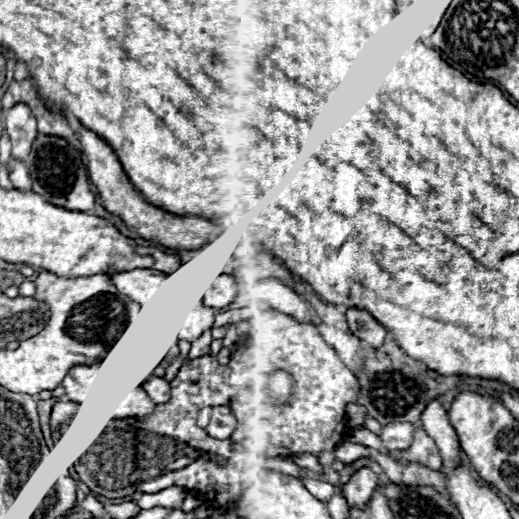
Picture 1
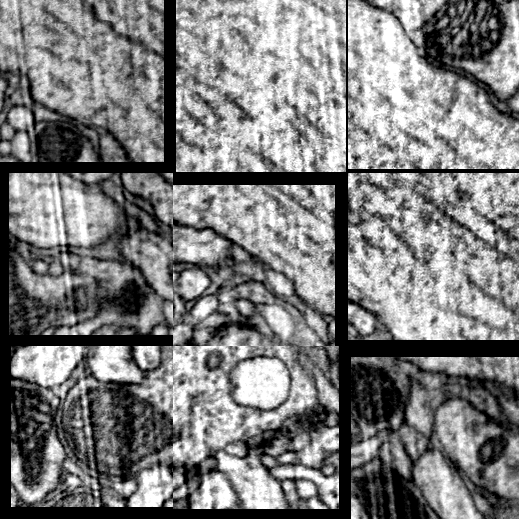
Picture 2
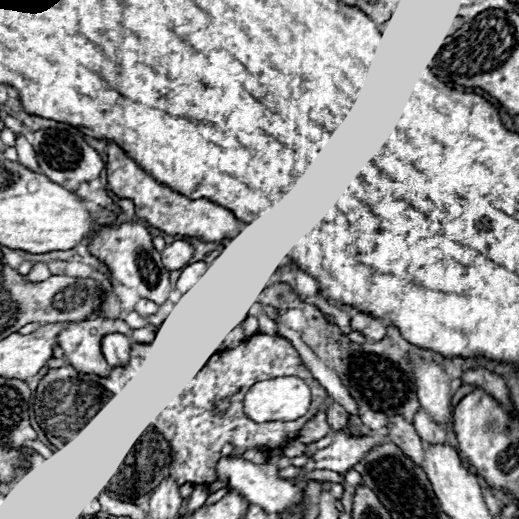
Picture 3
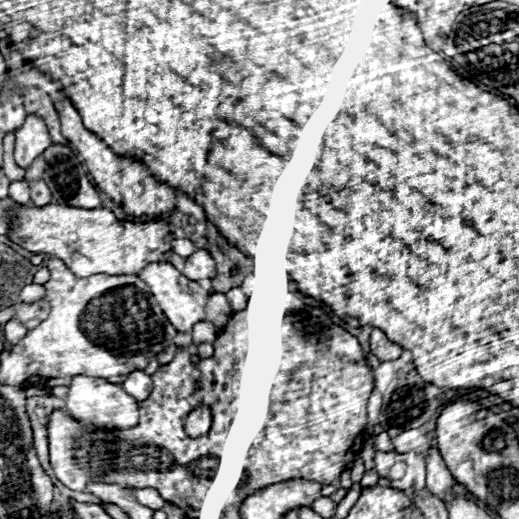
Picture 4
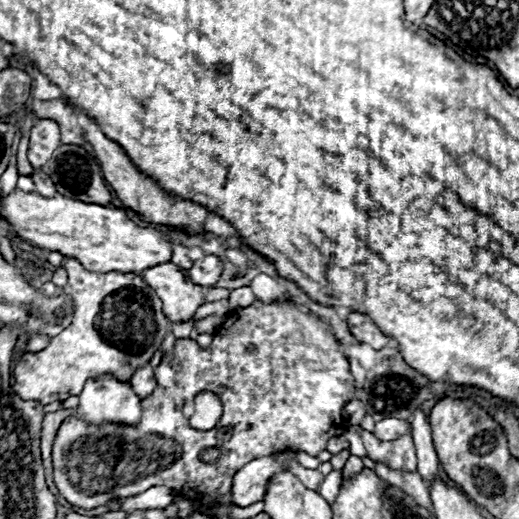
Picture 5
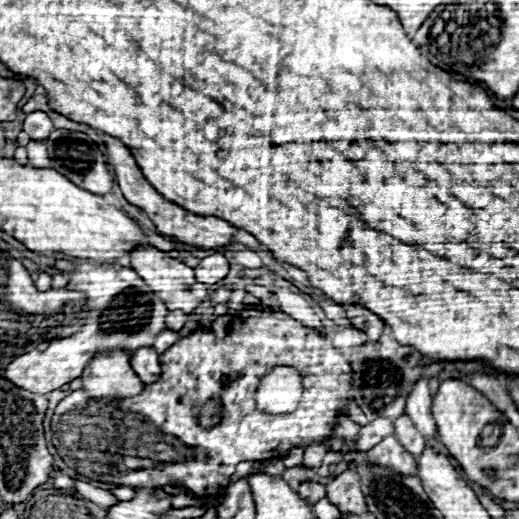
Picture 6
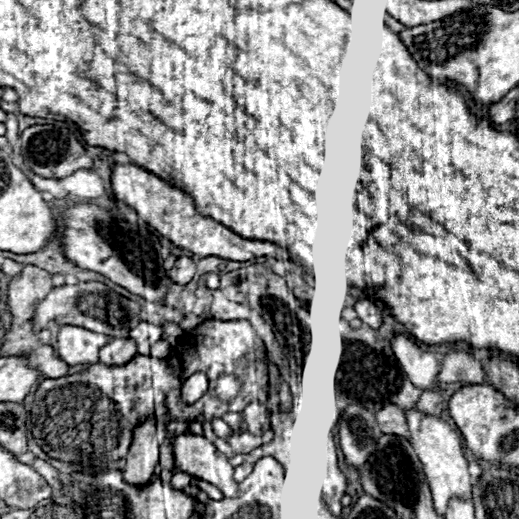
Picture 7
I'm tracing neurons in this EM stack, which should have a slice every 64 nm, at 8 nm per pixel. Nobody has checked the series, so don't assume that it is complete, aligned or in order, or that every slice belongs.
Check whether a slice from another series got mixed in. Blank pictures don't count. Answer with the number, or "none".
none

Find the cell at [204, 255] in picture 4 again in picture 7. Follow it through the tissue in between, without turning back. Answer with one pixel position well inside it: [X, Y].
[184, 270]

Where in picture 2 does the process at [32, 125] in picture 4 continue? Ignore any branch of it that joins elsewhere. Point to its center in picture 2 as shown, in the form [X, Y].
[22, 120]

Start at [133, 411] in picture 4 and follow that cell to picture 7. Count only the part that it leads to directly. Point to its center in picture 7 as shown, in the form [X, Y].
[78, 346]

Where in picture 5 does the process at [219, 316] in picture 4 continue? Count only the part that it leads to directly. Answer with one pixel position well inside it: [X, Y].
[221, 308]

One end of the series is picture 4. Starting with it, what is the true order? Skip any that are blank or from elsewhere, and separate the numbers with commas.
4, 5, 1, 6, 2, 3, 7

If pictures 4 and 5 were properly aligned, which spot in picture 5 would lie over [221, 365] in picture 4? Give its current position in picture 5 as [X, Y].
[224, 356]

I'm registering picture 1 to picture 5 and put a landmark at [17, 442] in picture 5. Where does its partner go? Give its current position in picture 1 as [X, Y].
[17, 426]

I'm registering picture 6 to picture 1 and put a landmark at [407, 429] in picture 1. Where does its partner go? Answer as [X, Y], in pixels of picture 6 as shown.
[394, 425]

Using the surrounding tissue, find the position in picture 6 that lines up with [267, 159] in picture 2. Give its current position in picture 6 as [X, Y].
[262, 164]

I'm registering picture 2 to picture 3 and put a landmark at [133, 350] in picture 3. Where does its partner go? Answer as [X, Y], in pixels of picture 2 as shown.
[162, 351]

